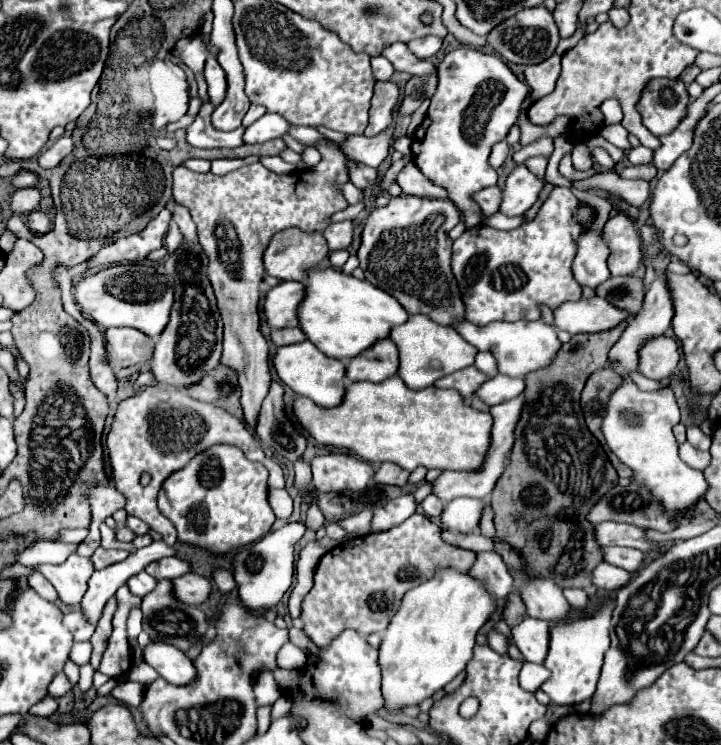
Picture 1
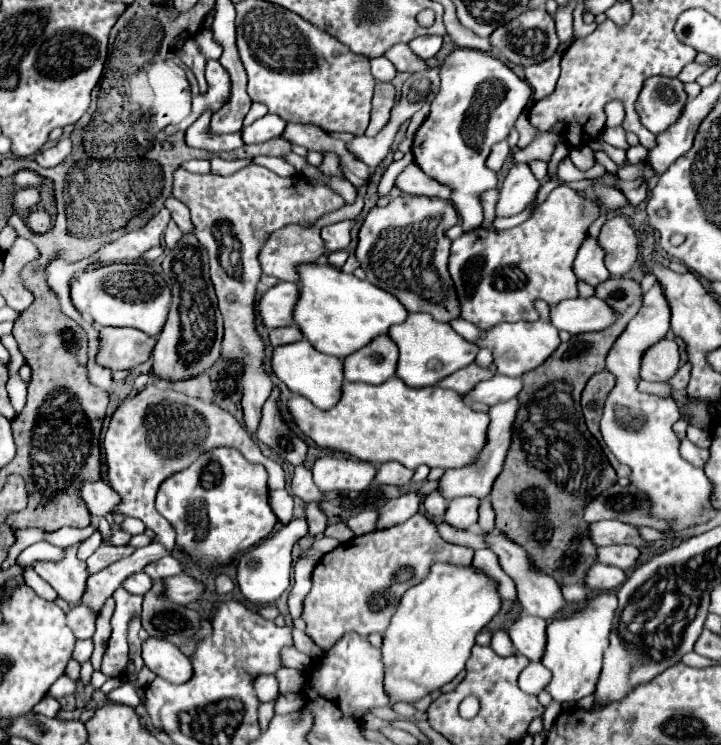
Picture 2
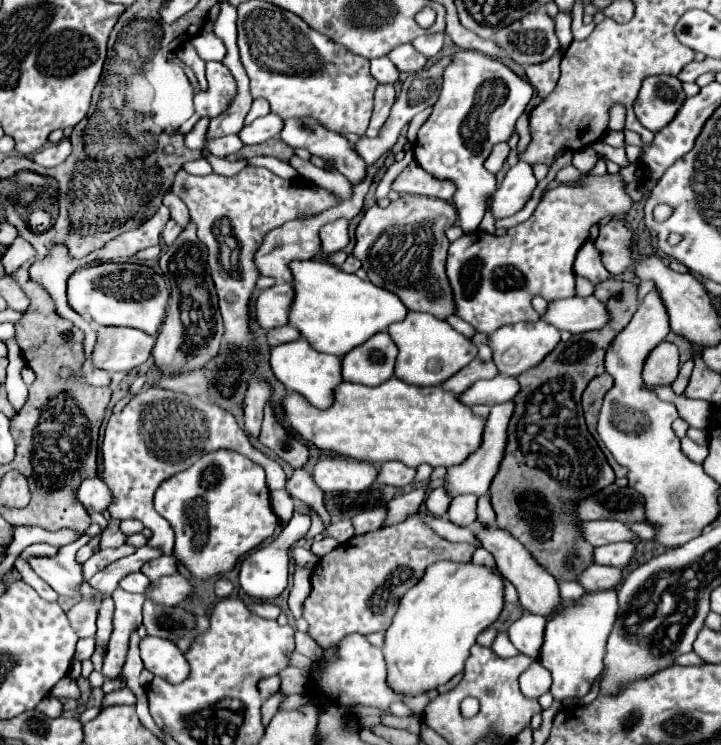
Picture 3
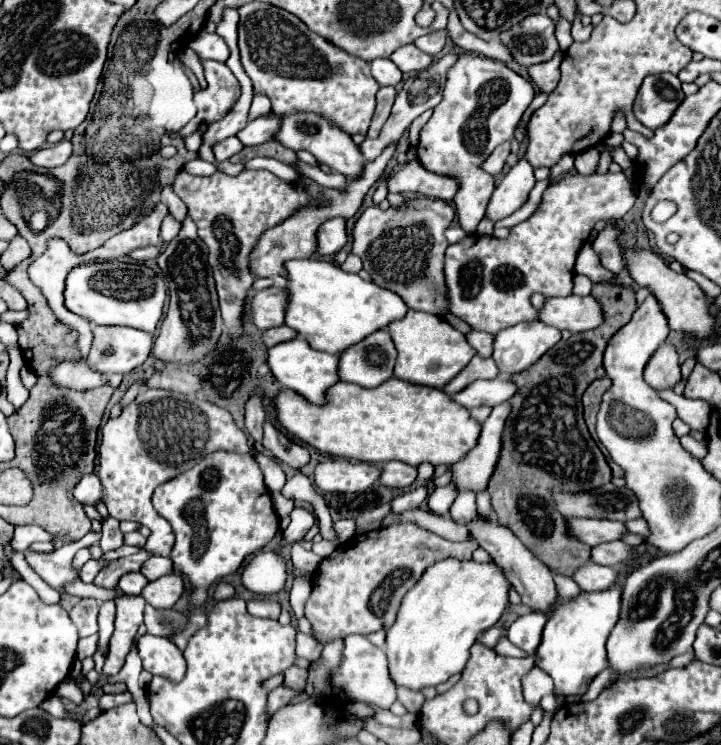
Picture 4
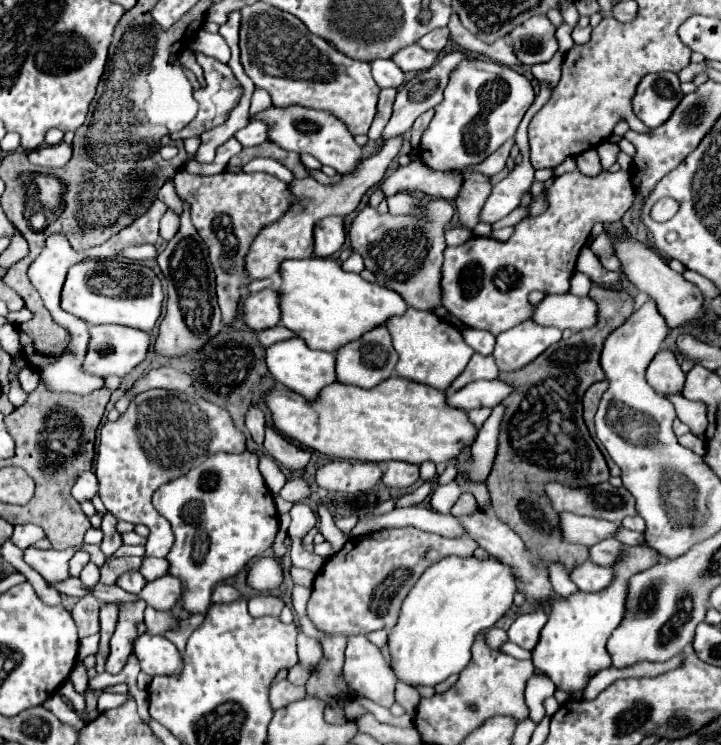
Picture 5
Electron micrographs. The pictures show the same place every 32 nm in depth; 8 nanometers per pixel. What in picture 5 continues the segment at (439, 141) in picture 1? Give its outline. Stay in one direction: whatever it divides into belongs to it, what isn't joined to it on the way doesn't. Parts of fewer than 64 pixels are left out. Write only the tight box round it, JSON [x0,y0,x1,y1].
[420,58,534,230]

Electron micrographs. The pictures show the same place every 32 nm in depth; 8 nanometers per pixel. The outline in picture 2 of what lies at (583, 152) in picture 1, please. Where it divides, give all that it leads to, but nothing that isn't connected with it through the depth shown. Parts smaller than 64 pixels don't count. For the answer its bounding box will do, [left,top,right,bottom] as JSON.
[572,144,594,170]

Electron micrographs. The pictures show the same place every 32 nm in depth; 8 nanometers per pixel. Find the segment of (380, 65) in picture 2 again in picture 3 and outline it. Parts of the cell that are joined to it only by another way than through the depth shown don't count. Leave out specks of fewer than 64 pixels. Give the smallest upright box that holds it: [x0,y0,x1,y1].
[372,58,398,84]

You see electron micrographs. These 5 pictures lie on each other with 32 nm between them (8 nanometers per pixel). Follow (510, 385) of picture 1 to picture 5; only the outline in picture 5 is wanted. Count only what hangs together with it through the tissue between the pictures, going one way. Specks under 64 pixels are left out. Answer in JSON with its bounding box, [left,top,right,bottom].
[448,378,512,410]

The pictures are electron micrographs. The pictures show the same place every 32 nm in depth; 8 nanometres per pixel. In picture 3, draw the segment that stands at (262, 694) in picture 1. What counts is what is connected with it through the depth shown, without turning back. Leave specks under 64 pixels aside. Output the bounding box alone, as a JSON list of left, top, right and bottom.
[258,676,280,698]

